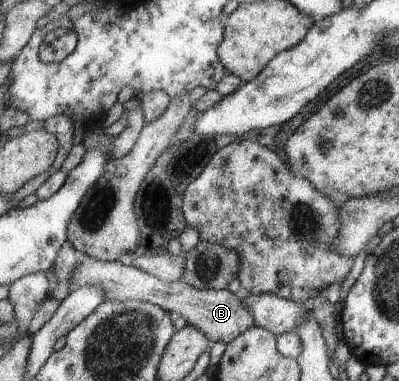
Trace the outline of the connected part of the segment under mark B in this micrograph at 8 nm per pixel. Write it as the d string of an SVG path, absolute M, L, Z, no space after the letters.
M85 257L76 265L69 284L71 288L79 286L101 286L105 292L105 301L125 302L138 300L160 306L176 316L182 316L186 322L208 335L211 342L229 344L247 328L256 326L251 312L245 308L243 300L228 289L201 290L189 286L185 281L165 282L140 268L124 265L121 262L101 262L93 257Z

